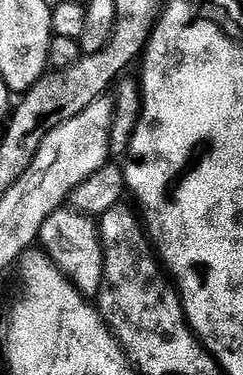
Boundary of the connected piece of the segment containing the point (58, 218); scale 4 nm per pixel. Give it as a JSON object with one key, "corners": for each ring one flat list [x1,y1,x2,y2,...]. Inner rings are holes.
{"corners":[[68,207,59,208,43,223,39,245,45,256,83,296,90,299,98,297,105,282,105,264,101,251,101,230,94,218,85,217]]}

